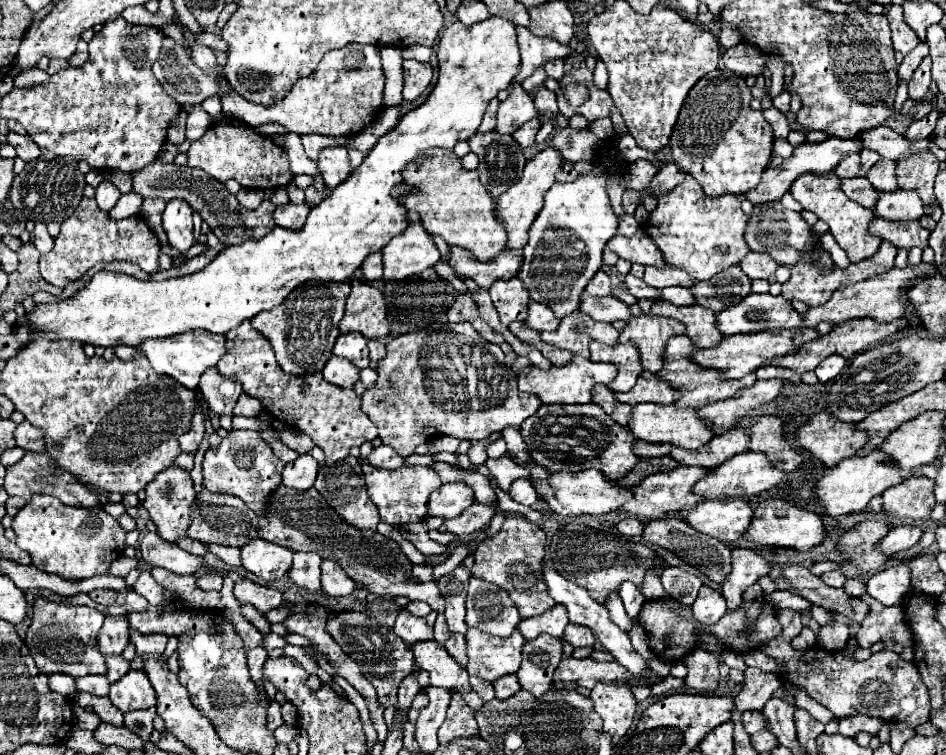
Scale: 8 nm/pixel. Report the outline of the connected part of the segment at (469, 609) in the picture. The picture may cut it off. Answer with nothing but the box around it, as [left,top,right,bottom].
[466,578,520,636]

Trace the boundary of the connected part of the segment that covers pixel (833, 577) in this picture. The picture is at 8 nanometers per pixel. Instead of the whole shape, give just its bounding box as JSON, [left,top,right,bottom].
[820,572,846,588]

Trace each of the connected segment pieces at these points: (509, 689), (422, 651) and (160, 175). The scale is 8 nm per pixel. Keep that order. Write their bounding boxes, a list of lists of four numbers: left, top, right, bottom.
[[494,674,520,700],[412,640,482,710],[132,160,274,246]]

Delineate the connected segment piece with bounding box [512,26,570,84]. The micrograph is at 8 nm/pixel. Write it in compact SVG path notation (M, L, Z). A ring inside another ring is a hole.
M516 26L516 36L518 36L522 62L520 62L520 68L518 68L512 84L522 84L534 70L542 68L548 60L566 58L570 54L570 46L562 46L552 38L534 36L524 26Z

